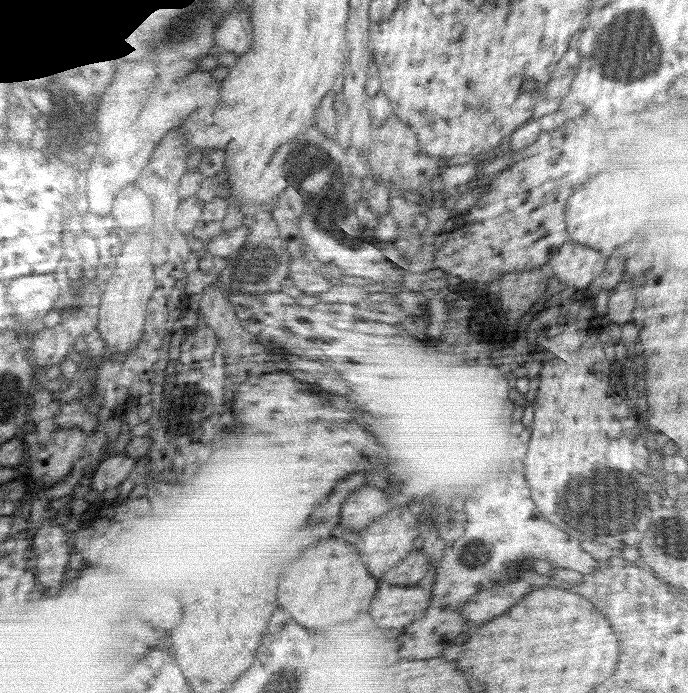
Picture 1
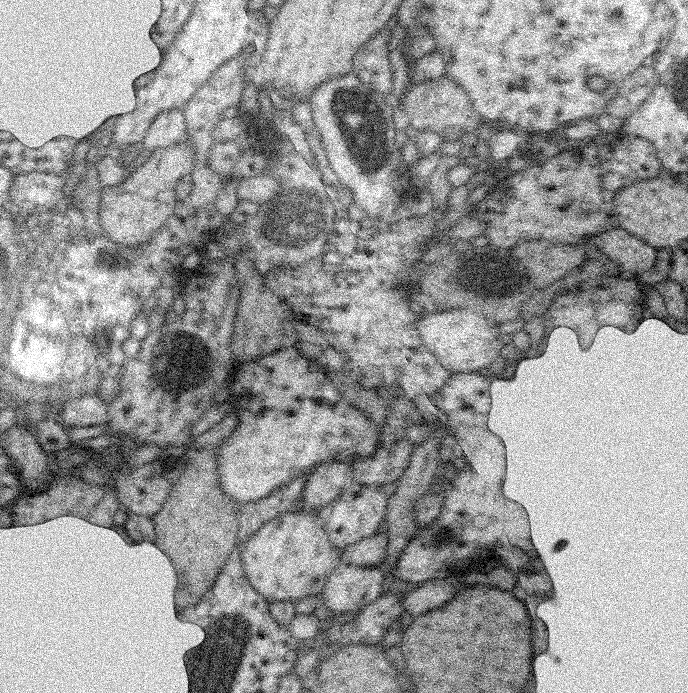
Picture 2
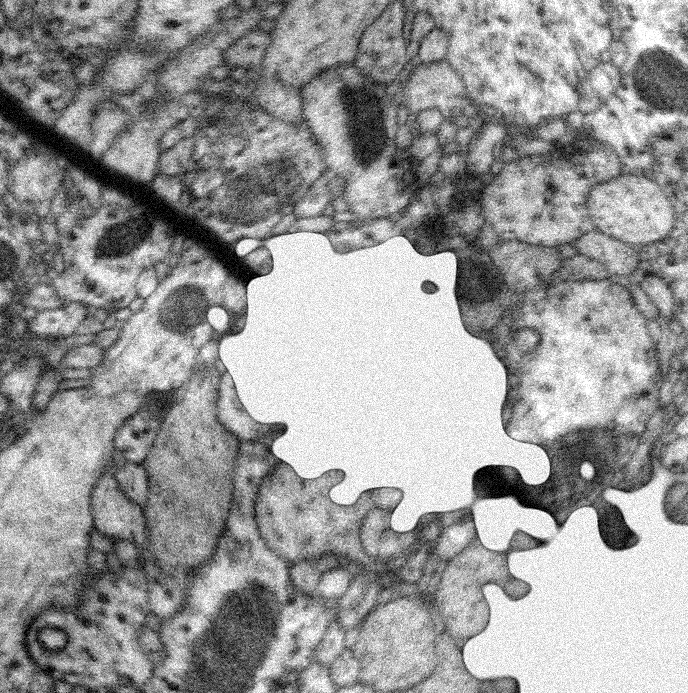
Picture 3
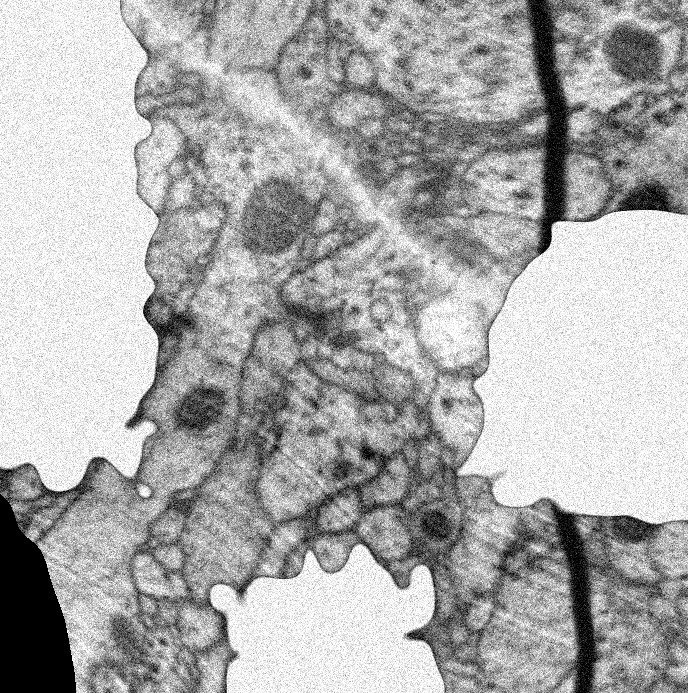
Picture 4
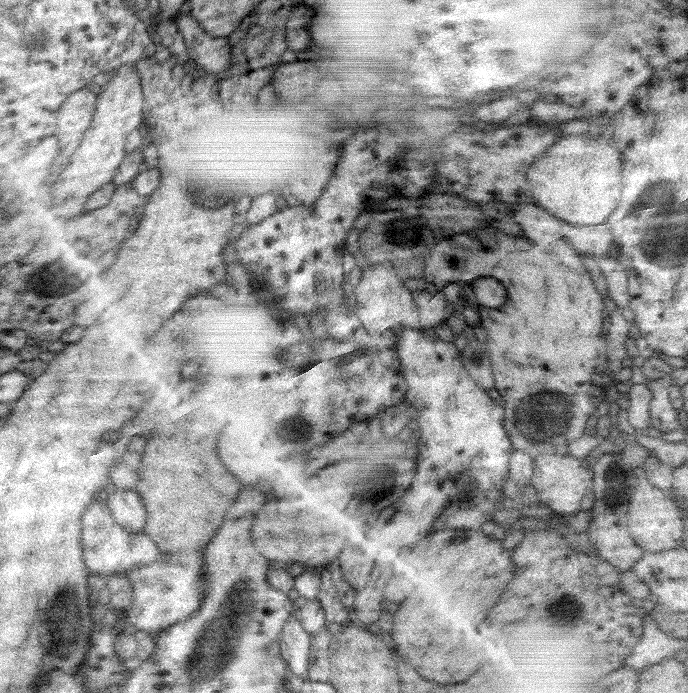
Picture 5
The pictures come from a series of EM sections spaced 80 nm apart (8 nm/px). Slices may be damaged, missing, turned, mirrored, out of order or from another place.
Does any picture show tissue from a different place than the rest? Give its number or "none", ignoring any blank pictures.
none

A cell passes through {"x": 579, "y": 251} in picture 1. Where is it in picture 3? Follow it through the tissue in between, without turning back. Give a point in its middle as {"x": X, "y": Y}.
{"x": 621, "y": 258}

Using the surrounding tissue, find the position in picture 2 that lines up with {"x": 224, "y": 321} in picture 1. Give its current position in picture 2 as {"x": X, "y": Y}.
{"x": 250, "y": 276}

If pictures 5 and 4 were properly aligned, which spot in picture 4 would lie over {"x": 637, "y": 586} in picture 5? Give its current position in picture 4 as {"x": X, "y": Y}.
{"x": 663, "y": 608}

